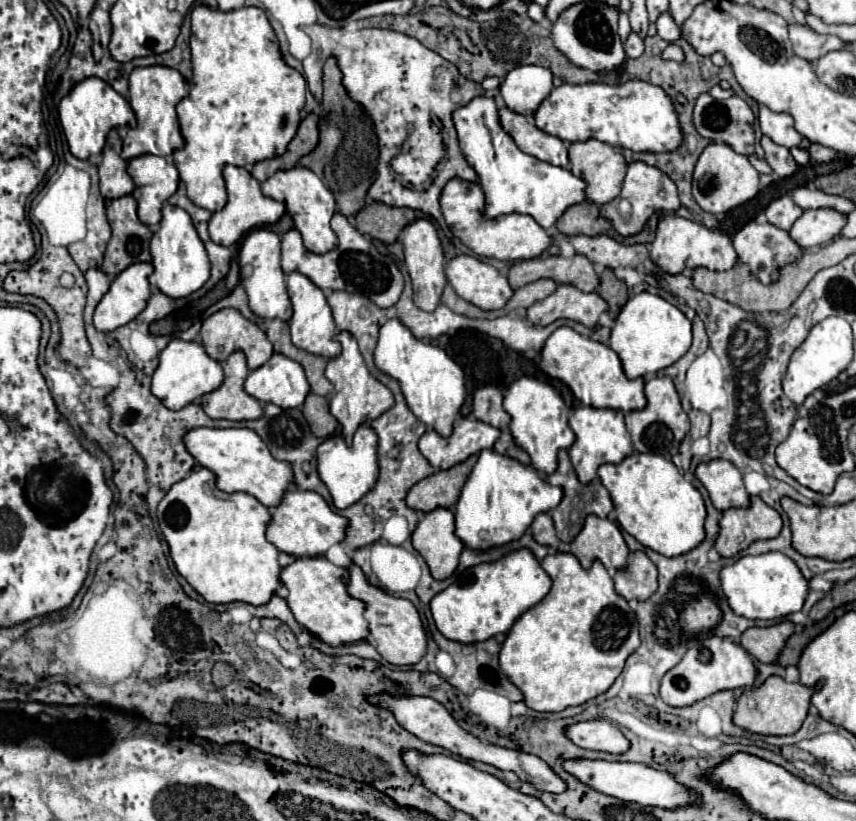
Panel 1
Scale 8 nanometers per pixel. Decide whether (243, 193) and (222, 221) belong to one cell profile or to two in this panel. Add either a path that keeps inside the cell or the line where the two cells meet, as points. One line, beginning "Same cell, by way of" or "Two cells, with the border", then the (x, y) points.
Same cell, by way of (237, 208)

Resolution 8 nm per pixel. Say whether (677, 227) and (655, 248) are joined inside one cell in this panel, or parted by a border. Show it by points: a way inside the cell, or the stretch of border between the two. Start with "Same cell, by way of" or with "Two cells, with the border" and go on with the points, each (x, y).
Same cell, by way of (659, 240)

